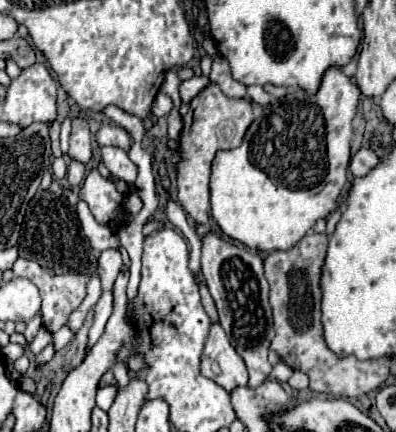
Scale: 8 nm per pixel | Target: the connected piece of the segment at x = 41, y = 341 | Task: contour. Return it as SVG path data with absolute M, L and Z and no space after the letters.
M41 328L39 334L35 336L35 340L29 344L29 350L31 354L39 354L47 344L51 342L51 332L47 332L47 328Z

